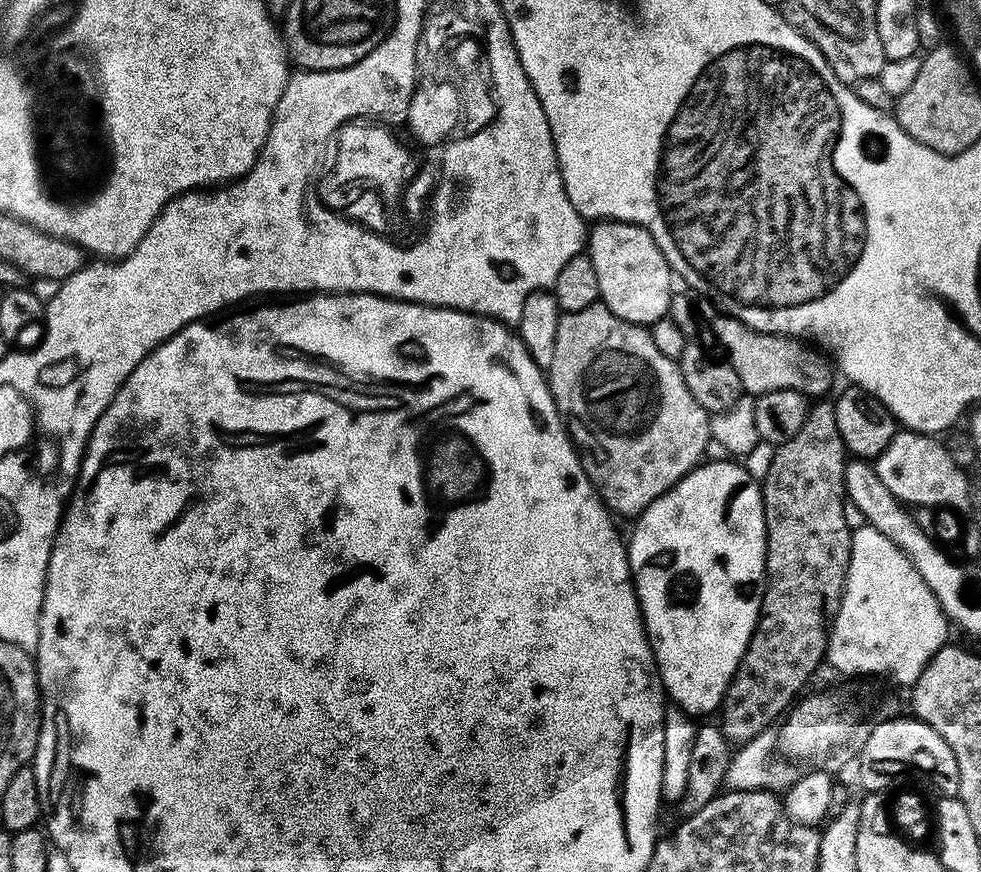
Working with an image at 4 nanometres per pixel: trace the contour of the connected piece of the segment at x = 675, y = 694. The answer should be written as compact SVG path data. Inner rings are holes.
M731 459L716 460L713 464L701 463L687 472L670 491L662 494L646 510L635 517L636 529L632 532L632 540L627 541L628 569L632 571L632 582L636 585L636 597L640 603L640 612L644 616L644 629L648 632L648 641L656 659L656 669L660 671L660 680L664 683L667 699L672 700L677 709L685 713L712 712L721 707L724 695L732 681L732 675L742 662L742 654L746 654L746 646L750 642L752 632L760 617L760 603L764 597L764 555L766 554L766 530L764 529L764 503L760 493L761 485L743 468L743 463Z

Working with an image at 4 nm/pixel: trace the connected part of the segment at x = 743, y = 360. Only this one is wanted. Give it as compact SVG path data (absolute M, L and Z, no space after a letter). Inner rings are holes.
M716 315L720 316L712 320L712 336L720 343L721 350L725 352L721 353L734 374L738 374L738 382L742 382L745 393L758 397L770 390L798 390L809 398L827 397L824 395L832 388L834 364L823 351L794 336L759 332L757 328L743 324L737 316Z

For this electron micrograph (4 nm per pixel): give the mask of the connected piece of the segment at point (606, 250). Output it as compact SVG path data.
M601 219L599 223L590 232L590 255L598 274L600 300L604 307L631 324L650 326L655 320L665 319L668 303L674 295L674 273L654 238L647 228L639 228L624 220Z

